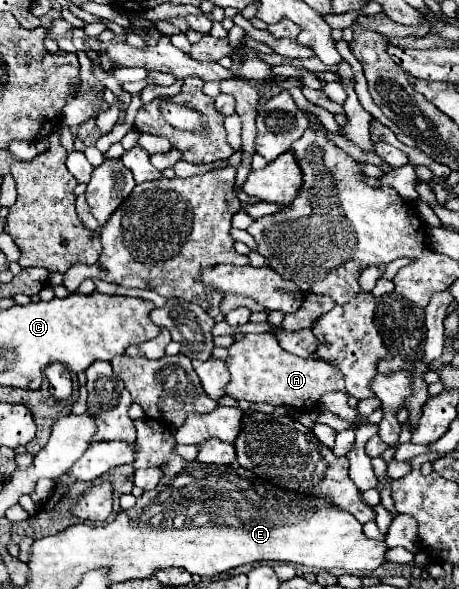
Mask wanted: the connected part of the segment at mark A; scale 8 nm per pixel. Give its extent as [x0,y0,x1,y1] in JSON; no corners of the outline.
[224,332,344,412]

